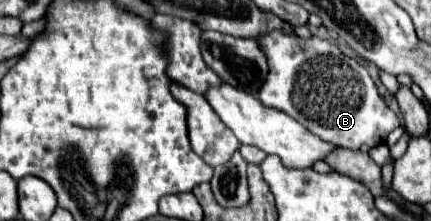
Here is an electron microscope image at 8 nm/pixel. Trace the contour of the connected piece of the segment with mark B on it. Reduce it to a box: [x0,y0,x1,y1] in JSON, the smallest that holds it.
[256,30,400,150]

